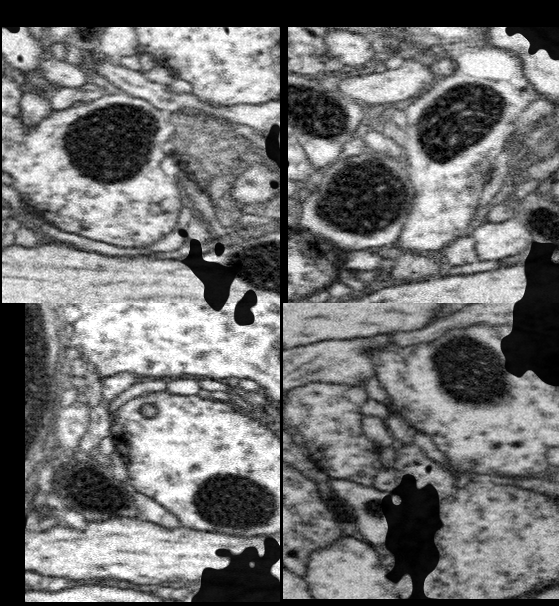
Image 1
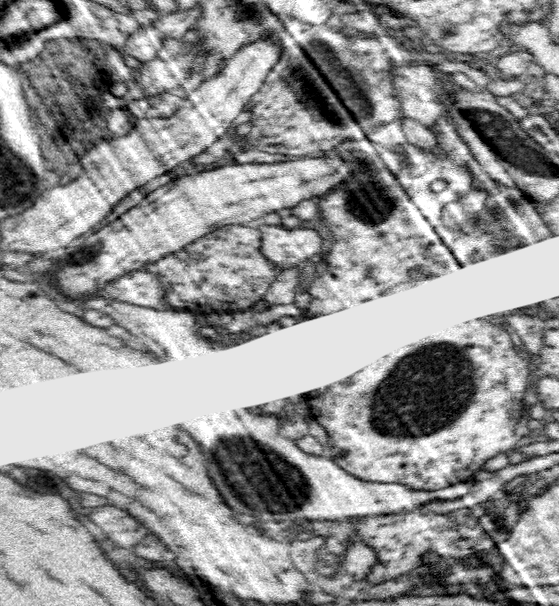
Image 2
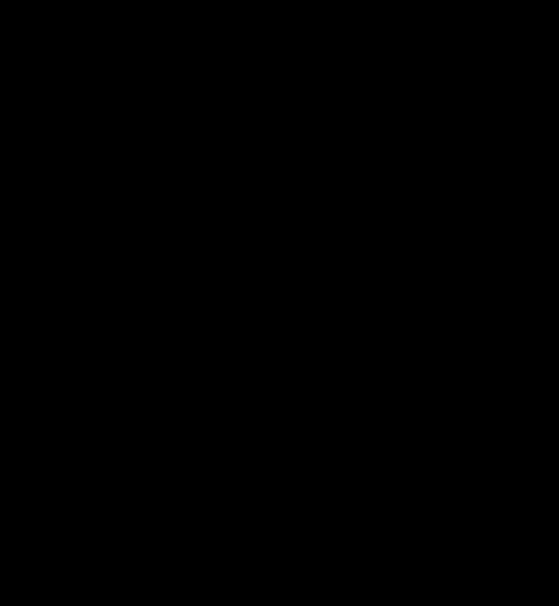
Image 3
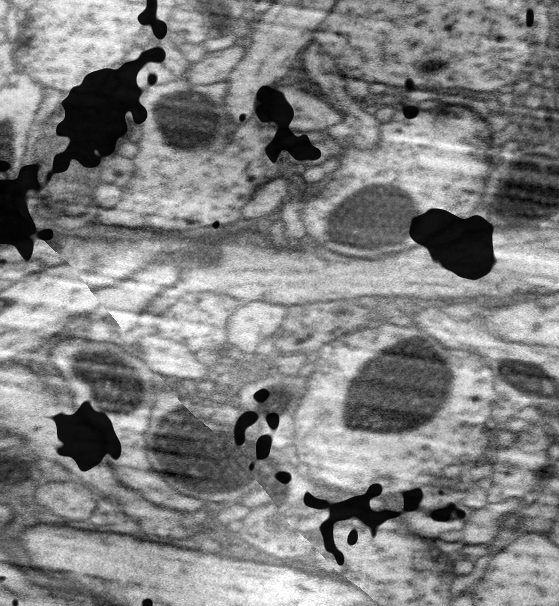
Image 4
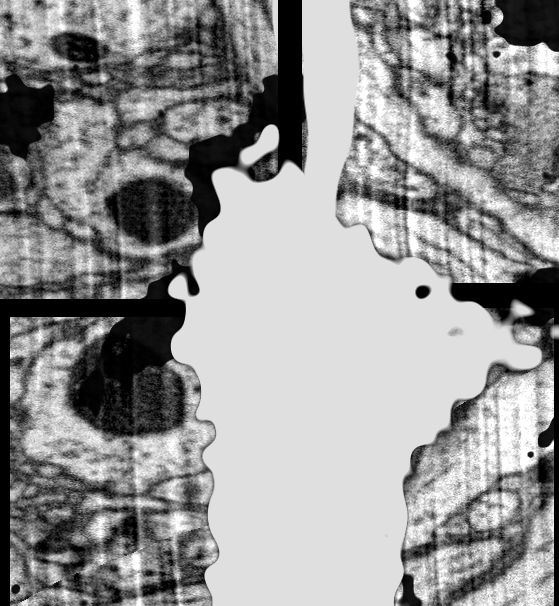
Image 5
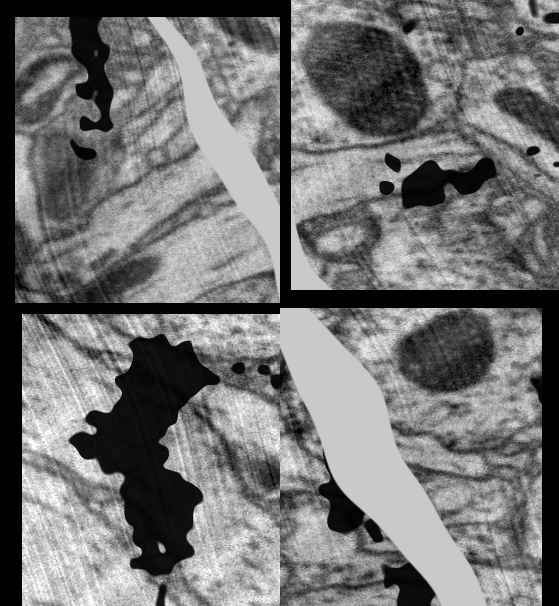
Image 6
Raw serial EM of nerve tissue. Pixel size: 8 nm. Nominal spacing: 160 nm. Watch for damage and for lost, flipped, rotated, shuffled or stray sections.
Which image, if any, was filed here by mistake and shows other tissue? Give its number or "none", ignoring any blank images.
none

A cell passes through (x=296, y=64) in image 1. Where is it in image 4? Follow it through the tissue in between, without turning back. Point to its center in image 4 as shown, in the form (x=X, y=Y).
(x=309, y=326)

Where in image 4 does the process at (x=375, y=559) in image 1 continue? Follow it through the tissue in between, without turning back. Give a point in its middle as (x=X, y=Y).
(x=528, y=579)

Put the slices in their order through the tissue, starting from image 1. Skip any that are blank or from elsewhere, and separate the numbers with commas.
1, 4, 5, 2, 6

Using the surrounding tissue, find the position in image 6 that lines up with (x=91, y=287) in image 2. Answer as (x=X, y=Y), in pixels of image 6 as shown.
(x=93, y=338)

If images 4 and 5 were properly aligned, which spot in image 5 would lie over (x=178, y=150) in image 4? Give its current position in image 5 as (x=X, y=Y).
(x=430, y=125)

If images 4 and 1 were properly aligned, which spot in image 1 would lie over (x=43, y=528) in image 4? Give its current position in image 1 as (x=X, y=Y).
(x=510, y=265)

